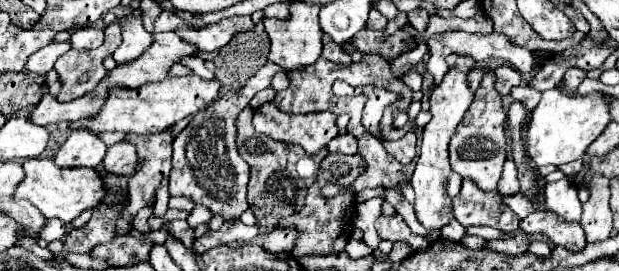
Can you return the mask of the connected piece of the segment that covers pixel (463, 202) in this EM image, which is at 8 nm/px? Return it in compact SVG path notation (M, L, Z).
M463 180L461 192L453 198L455 220L463 226L491 226L503 232L517 232L519 218L499 202L499 192L483 192L471 180Z

